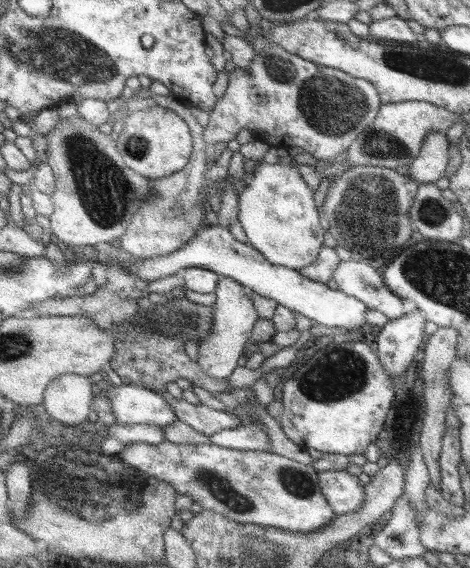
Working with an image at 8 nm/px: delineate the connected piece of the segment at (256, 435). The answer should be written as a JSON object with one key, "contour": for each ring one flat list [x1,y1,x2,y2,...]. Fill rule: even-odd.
{"contour":[[256,423,242,424,209,436,212,444,227,447,231,450,251,450,271,452,271,441,266,432]]}

